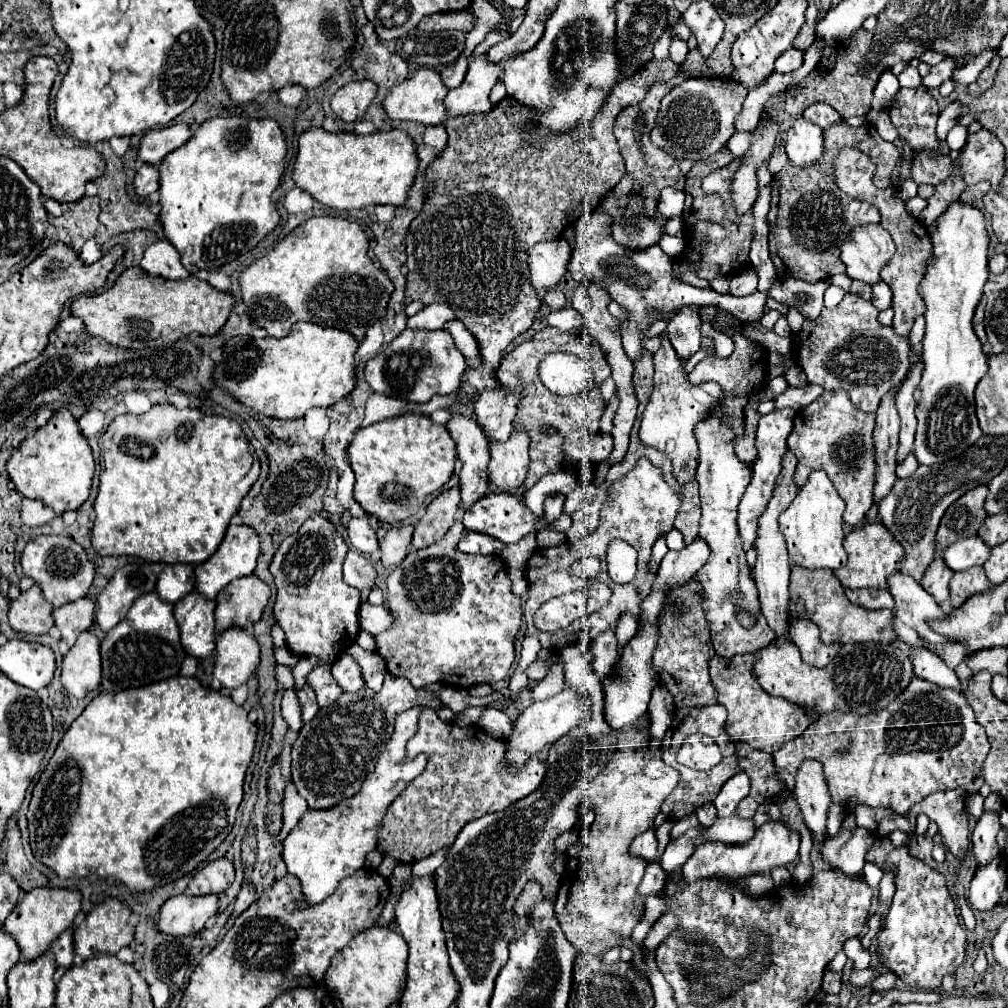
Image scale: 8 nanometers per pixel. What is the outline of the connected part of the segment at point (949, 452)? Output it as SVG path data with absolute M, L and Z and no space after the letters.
M962 201L952 203L944 217L940 217L938 227L930 231L932 243L934 243L934 257L928 263L926 277L920 285L920 295L926 301L926 337L922 341L922 361L924 361L924 375L922 381L914 393L916 399L916 419L918 419L918 431L916 431L916 443L914 443L914 455L922 465L934 465L942 463L948 457L960 455L966 447L970 447L980 435L978 417L974 411L974 389L978 381L988 371L988 357L982 353L982 343L978 341L978 335L974 331L972 319L976 305L982 297L984 283L988 279L988 231L986 221L980 209L972 205L964 205Z

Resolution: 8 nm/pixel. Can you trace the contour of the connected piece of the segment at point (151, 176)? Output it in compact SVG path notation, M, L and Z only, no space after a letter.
M142 165L134 177L134 191L142 199L156 193L158 191L158 169L152 165Z

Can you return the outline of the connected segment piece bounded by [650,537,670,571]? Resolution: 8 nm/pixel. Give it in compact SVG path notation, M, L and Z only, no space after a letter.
M660 537L654 547L652 547L652 561L650 561L650 571L658 571L658 565L662 561L662 557L668 553L668 545L666 545L666 537Z

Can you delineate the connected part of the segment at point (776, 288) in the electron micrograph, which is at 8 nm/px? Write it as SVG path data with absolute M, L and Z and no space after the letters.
M776 279L772 289L768 291L768 297L774 297L776 301L796 307L806 319L818 319L820 311L824 307L824 291L830 285L828 279L820 283L808 283L804 279Z

